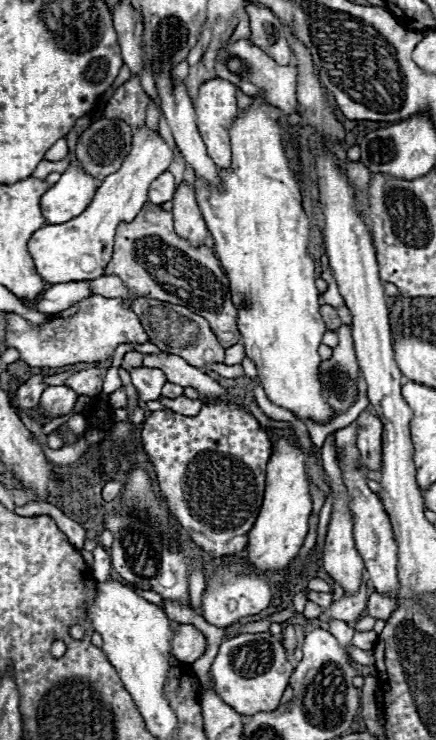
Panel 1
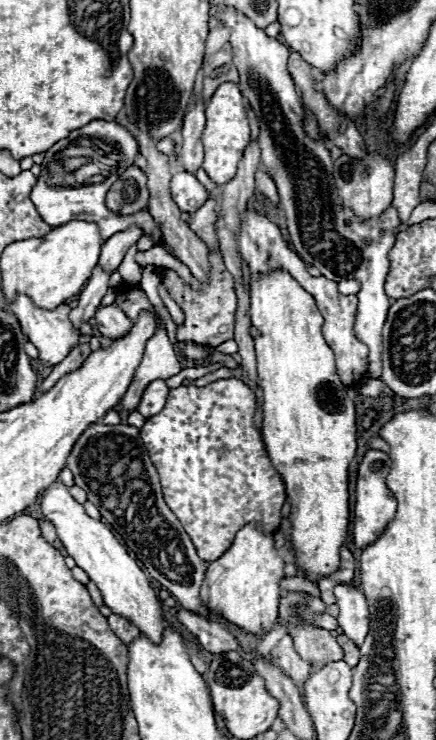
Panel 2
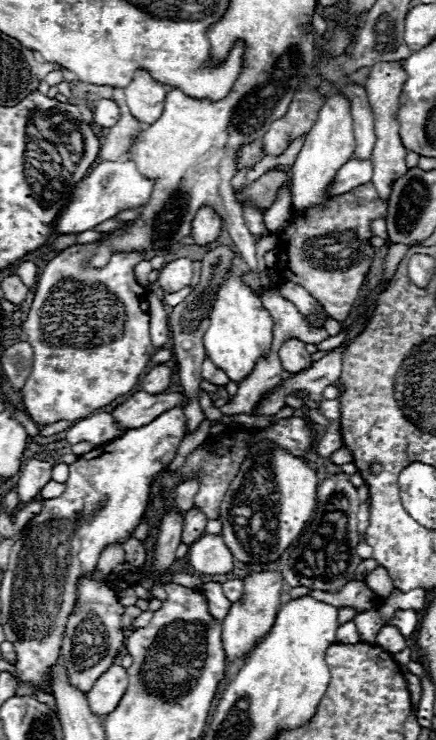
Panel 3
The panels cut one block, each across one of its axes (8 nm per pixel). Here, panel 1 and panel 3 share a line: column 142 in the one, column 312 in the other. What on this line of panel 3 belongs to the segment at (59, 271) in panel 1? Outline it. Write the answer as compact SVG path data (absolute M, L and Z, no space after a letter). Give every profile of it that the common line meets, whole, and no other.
M332 92L324 106L318 112L318 120L314 122L312 130L306 134L306 142L292 164L292 206L296 210L310 210L316 204L324 204L328 196L324 196L326 186L330 186L330 180L336 176L340 166L344 166L356 148L354 130L352 130L352 114L350 114L350 102L344 94Z

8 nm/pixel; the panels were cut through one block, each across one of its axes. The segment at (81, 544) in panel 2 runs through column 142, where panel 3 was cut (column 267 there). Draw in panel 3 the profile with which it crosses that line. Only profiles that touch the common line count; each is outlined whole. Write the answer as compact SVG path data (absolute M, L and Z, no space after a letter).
M252 572L244 580L244 596L230 606L228 616L222 620L222 648L226 654L226 660L234 660L250 652L260 638L264 638L270 628L274 626L276 614L280 607L280 594L282 594L282 578L280 572Z

